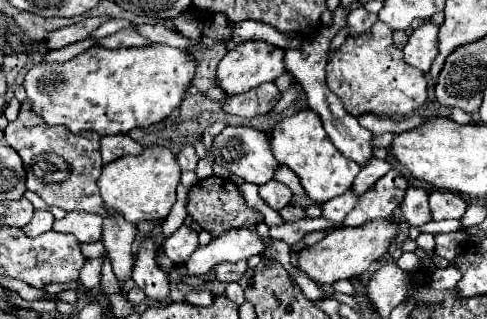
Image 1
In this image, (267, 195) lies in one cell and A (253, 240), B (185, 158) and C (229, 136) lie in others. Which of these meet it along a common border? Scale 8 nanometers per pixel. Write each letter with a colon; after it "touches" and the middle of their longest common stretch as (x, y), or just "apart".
A: apart
B: apart
C: touches (265, 182)

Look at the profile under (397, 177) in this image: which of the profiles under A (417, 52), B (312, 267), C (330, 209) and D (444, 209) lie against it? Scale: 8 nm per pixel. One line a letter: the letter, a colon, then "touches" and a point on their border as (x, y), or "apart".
A: apart
B: touches (368, 220)
C: touches (351, 210)
D: apart

